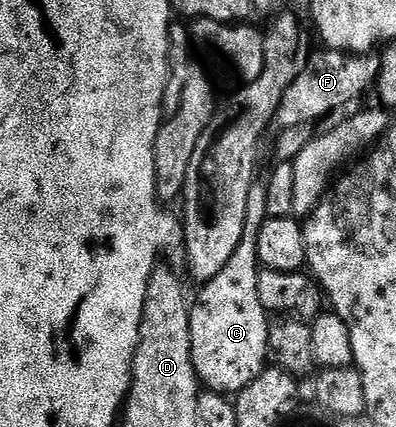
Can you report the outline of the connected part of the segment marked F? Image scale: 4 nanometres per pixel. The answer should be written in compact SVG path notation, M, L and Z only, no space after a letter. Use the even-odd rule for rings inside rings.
M323 49L323 54L311 53L304 72L284 92L276 119L281 129L296 128L298 124L321 123L340 104L348 104L353 98L361 99L366 89L373 87L378 80L380 61L374 56L359 56L340 50ZM374 57L374 58L370 58Z

